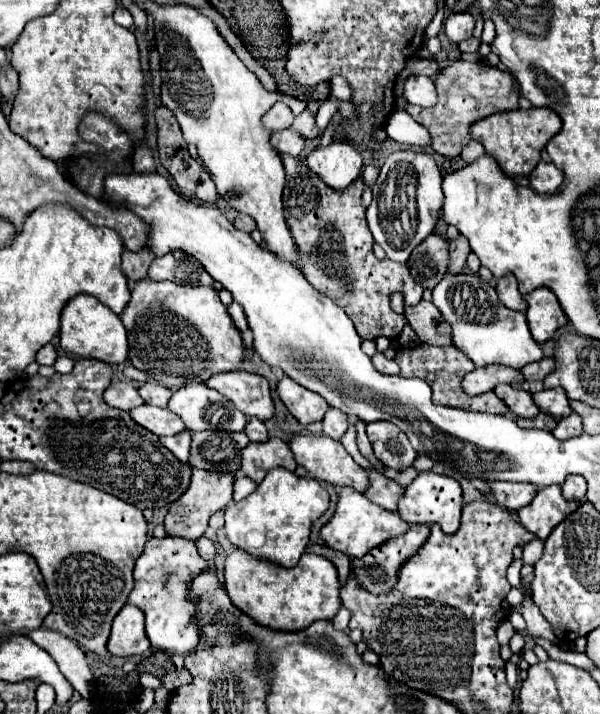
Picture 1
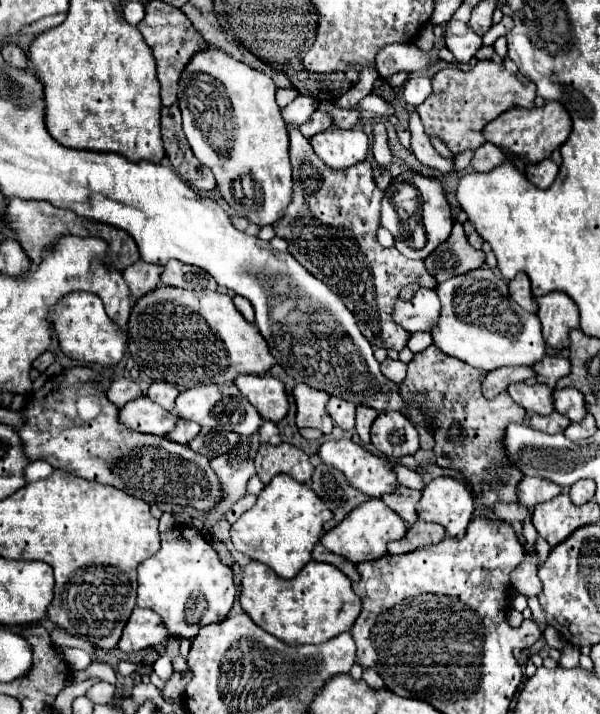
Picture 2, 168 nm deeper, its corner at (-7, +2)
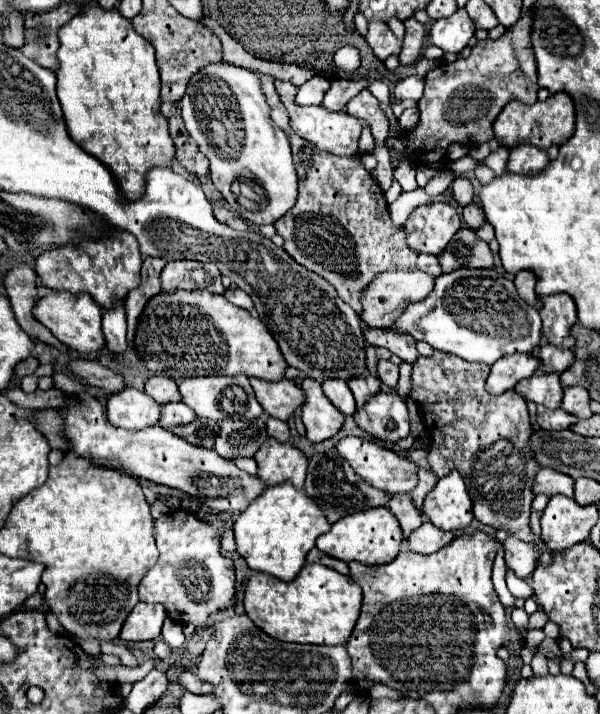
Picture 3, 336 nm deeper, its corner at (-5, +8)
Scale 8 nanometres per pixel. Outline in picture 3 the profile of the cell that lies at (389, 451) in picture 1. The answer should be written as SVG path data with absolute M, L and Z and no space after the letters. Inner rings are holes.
M390 392L368 396L364 408L356 410L354 420L362 430L384 442L398 442L410 434L406 402Z

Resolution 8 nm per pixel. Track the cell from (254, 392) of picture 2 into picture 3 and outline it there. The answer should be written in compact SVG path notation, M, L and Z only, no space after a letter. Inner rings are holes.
M250 378L250 384L256 392L256 400L272 418L288 420L296 408L304 404L304 392L292 380L266 382L260 378Z

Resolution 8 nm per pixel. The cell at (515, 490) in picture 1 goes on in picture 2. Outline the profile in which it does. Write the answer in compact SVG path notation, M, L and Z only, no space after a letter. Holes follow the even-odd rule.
M524 476L522 482L518 484L518 502L530 510L540 502L552 500L560 492L564 492L564 488L560 488L560 486L552 484L552 482L546 482L542 478Z

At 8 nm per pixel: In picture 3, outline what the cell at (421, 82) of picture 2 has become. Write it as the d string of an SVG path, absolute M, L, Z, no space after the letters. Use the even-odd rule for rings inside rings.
M408 76L408 78L404 78L402 82L396 84L394 96L398 100L404 100L404 98L420 100L422 98L422 90L424 90L424 80L420 76Z

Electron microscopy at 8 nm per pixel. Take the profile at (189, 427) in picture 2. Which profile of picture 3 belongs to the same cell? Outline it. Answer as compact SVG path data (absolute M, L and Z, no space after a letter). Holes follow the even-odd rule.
M170 402L170 404L162 406L162 414L160 414L158 424L162 428L172 428L178 424L190 424L194 418L196 418L196 414L192 412L192 408L188 408L182 402Z

